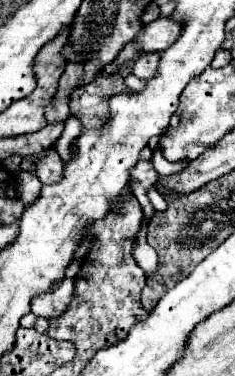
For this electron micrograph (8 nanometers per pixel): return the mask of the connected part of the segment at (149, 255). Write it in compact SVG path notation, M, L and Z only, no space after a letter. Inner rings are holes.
M141 225L141 233L137 237L137 245L133 251L135 251L133 257L135 257L137 265L145 271L145 275L151 275L157 271L157 253L147 243L147 225Z

